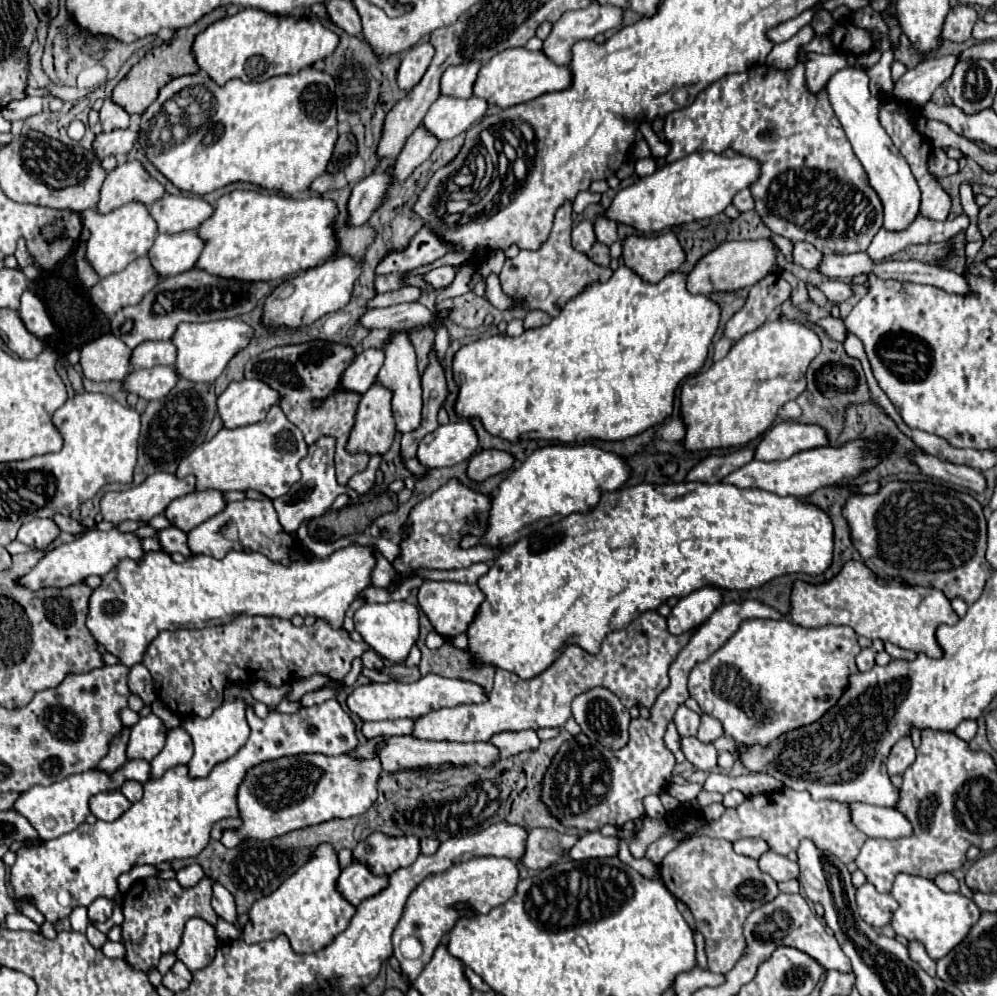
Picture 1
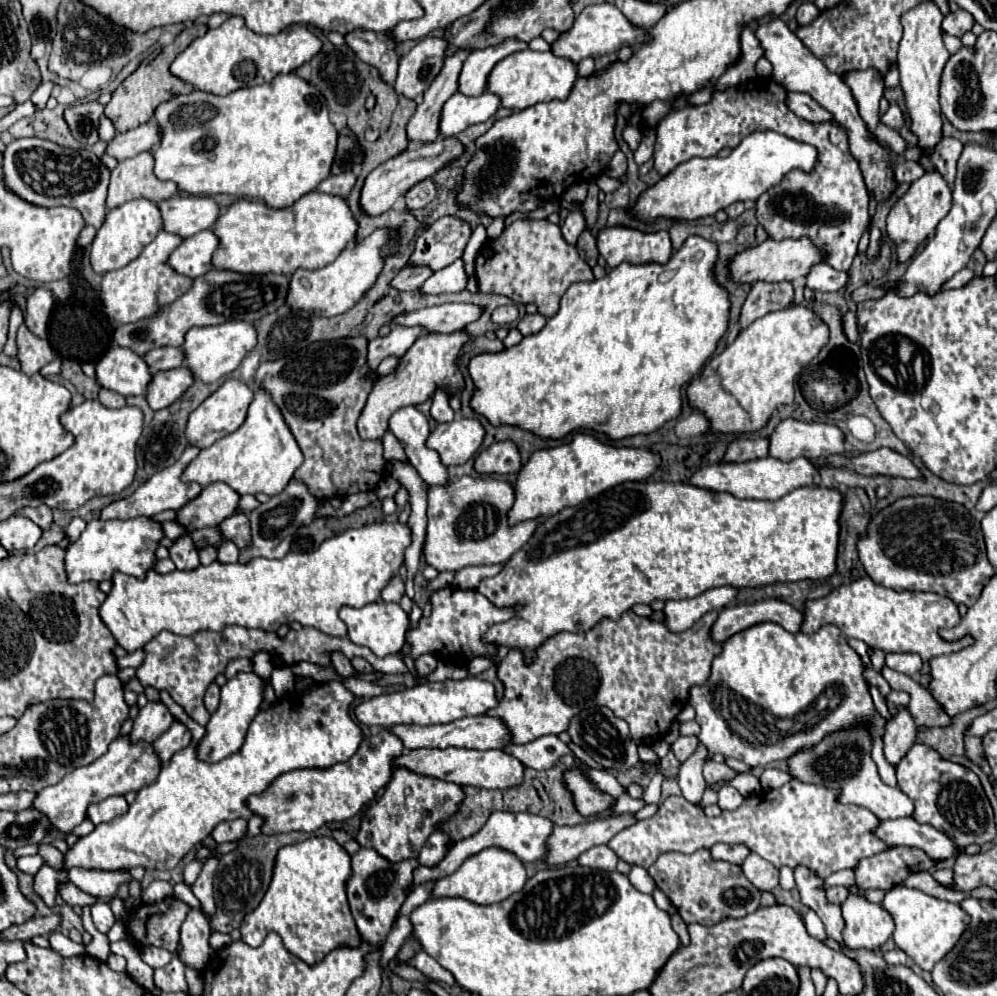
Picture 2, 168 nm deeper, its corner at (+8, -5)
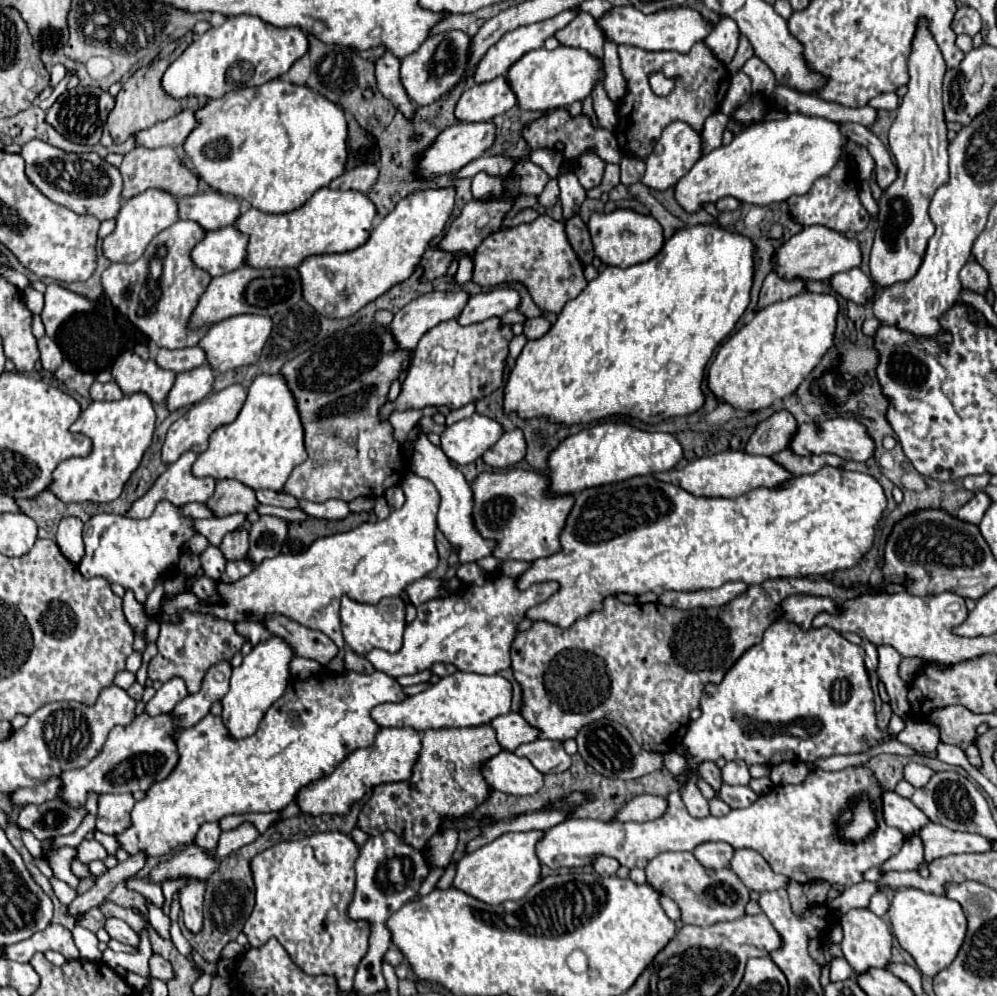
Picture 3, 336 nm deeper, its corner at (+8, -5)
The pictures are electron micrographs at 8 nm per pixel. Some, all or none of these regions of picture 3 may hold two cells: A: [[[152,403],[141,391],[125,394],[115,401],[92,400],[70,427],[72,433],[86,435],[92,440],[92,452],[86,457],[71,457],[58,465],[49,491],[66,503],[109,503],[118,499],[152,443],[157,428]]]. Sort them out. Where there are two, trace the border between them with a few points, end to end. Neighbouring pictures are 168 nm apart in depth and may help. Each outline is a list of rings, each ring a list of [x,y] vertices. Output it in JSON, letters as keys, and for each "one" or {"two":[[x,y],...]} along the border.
{"A":"one"}

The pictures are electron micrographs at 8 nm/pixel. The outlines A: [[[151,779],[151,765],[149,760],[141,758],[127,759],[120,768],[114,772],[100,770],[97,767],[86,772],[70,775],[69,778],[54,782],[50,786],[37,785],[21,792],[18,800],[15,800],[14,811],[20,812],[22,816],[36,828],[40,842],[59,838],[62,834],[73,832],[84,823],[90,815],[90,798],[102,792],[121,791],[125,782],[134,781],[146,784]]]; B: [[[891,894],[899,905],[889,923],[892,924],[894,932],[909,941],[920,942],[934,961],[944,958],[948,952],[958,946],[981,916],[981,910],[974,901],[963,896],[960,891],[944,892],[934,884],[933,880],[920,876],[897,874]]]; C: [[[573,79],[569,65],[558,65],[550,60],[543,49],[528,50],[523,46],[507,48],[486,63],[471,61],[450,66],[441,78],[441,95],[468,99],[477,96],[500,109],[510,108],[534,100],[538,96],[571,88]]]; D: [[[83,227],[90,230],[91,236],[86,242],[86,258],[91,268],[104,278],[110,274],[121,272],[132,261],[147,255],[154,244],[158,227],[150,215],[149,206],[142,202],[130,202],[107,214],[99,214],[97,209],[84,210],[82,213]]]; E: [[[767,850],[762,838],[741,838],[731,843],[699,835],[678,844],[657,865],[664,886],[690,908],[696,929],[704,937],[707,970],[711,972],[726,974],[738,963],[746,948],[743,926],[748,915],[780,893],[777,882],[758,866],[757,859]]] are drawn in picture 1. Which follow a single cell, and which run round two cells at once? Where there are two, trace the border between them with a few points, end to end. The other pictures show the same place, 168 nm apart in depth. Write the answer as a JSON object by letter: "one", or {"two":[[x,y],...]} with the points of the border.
{"A":"one","B":"one","C":{"two":[[483,63],[473,83],[472,93],[474,95]]},"D":"one","E":{"two":[[732,843],[731,847],[735,851],[756,859]]}}

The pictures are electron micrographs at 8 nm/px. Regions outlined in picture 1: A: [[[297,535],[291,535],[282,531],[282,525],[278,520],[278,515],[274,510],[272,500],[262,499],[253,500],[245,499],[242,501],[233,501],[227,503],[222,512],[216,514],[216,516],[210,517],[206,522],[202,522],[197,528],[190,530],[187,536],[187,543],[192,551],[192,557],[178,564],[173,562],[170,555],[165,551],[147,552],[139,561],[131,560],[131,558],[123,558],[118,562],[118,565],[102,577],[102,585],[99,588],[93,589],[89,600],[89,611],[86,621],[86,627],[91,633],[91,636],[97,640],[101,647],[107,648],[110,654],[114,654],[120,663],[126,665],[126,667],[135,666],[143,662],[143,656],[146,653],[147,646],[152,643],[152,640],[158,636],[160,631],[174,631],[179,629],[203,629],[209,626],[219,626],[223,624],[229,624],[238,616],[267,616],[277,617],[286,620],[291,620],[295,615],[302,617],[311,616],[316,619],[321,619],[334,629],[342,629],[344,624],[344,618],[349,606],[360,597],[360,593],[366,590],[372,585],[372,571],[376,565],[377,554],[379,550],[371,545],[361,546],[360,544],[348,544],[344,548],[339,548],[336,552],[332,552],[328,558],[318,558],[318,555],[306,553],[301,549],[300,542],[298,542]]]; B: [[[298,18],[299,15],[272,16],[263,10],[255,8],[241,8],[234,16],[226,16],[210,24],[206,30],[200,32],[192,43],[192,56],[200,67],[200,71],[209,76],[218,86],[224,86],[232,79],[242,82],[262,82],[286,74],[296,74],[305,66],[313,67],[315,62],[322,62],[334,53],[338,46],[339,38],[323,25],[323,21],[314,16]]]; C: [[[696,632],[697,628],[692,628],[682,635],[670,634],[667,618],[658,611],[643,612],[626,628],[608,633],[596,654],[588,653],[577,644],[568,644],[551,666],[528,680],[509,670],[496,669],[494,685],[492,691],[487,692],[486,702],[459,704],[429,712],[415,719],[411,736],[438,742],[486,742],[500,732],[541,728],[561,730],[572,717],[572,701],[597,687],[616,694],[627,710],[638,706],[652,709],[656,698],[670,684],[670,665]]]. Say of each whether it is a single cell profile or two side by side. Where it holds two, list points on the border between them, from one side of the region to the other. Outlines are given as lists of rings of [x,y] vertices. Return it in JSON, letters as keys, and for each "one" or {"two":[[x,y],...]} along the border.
{"A":{"two":[[304,552],[287,563],[274,561],[251,550],[228,551],[221,558],[192,555]]},"B":"one","C":"one"}

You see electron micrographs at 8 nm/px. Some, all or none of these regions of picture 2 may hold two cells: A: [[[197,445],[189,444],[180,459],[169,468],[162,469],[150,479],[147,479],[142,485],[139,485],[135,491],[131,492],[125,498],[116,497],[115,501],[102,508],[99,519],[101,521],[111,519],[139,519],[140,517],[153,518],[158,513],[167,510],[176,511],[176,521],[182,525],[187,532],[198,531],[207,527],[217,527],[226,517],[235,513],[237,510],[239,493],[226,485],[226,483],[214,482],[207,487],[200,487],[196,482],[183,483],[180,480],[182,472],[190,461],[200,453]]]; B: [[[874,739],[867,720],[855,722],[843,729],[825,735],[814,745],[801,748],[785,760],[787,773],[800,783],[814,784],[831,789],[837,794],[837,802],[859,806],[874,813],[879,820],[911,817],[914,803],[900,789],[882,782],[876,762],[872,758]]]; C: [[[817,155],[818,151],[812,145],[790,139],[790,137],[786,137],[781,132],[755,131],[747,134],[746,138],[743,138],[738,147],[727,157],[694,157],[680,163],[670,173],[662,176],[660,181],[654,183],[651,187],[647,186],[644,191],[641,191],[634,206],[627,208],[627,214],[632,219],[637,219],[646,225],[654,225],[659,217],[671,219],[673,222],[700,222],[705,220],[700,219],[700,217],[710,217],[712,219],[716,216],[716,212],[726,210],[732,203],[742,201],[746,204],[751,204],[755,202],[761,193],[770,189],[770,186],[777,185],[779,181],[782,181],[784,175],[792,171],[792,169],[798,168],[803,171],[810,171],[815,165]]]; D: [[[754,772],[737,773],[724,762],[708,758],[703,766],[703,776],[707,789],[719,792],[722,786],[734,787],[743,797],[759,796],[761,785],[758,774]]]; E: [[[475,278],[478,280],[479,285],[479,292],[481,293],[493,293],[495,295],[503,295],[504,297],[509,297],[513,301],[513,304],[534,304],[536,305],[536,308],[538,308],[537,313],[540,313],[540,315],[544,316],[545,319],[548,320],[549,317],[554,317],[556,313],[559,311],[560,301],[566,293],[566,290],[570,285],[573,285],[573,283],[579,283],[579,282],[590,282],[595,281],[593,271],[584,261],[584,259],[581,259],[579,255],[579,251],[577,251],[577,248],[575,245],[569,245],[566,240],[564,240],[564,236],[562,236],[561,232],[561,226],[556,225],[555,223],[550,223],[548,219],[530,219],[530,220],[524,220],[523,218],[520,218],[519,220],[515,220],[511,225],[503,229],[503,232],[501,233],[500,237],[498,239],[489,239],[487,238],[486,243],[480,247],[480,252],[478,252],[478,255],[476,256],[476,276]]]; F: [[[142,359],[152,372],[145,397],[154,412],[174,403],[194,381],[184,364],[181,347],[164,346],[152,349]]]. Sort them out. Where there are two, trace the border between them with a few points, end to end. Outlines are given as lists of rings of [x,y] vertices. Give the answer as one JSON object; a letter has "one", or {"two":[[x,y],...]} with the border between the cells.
{"A":{"two":[[203,488],[193,498],[175,510]]},"B":"one","C":"one","D":{"two":[[737,773],[730,778],[720,779],[707,784]]},"E":"one","F":{"two":[[183,363],[174,368],[152,372]]}}

